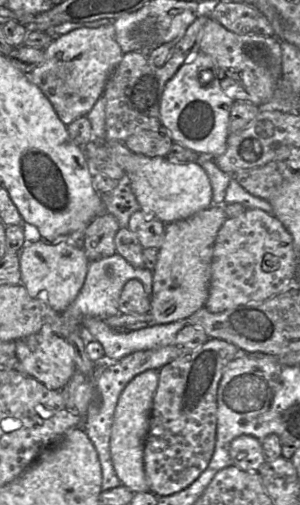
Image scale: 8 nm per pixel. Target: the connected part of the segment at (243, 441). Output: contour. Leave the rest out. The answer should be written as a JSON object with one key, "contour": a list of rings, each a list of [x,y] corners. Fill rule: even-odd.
{"contour":[[[240,435],[231,441],[229,456],[232,465],[247,472],[257,472],[265,461],[261,441],[249,435]]]}

